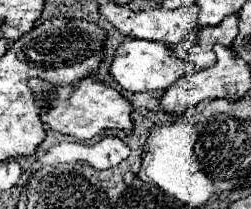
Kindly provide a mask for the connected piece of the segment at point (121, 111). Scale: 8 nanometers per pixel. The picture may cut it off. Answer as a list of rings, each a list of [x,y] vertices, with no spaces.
[[[85,78],[77,88],[59,88],[49,92],[49,104],[41,116],[43,124],[61,134],[75,136],[79,140],[91,140],[103,130],[125,130],[125,134],[133,132],[131,122],[131,102],[111,86],[105,86],[97,78]]]

